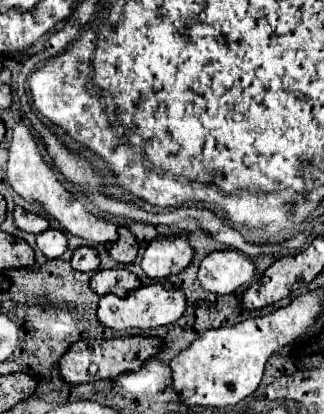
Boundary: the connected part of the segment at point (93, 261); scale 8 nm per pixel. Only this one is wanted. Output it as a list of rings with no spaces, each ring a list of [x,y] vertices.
[[[79,247],[73,251],[71,255],[71,265],[77,269],[77,271],[83,271],[83,273],[89,273],[89,271],[95,271],[99,267],[99,257],[97,257],[97,249],[95,247]]]

